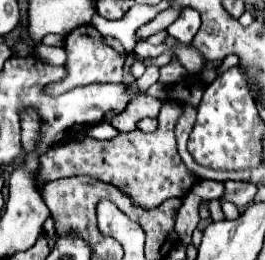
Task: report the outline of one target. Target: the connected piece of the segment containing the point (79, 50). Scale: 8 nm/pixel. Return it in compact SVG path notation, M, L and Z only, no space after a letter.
M81 25L81 27L73 29L65 37L63 49L67 53L67 63L65 63L67 75L61 81L47 85L44 89L47 95L58 96L76 86L84 86L90 83L121 83L123 81L121 69L125 63L125 55L115 51L113 47L109 47L103 41L103 35L93 25Z

